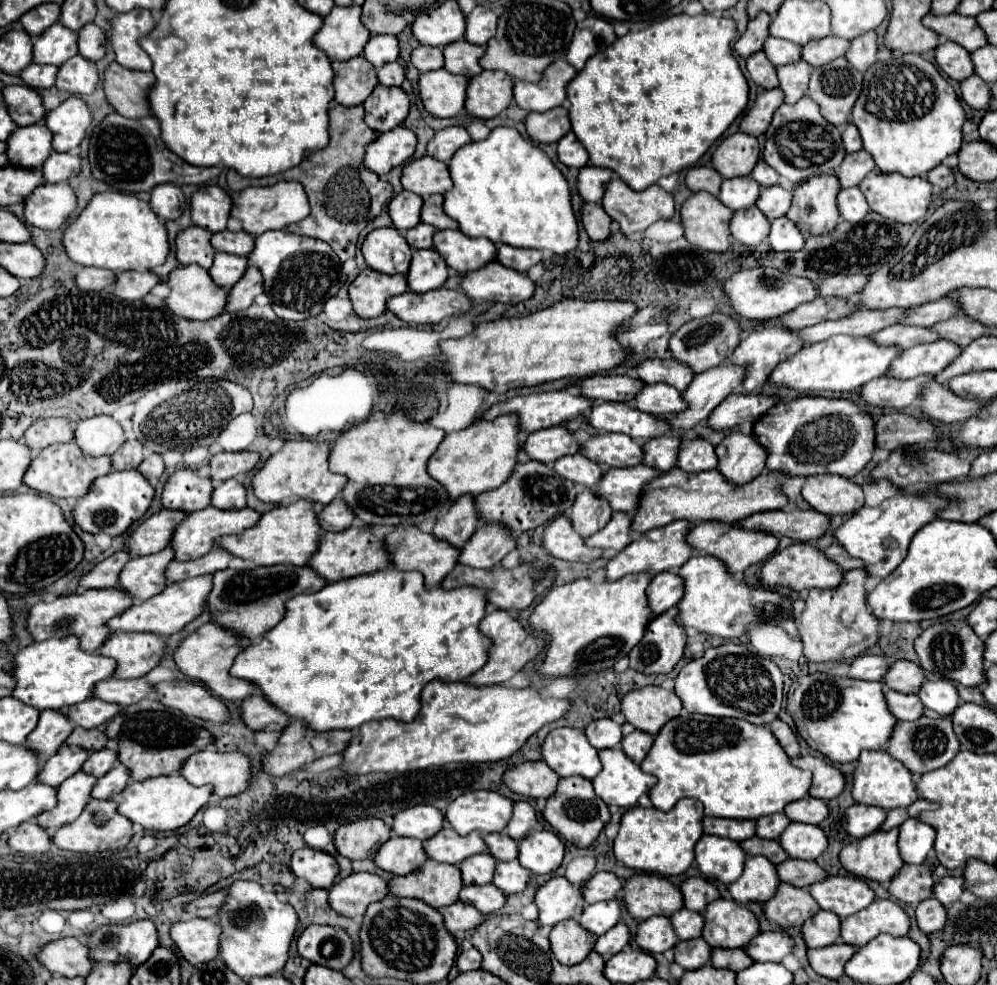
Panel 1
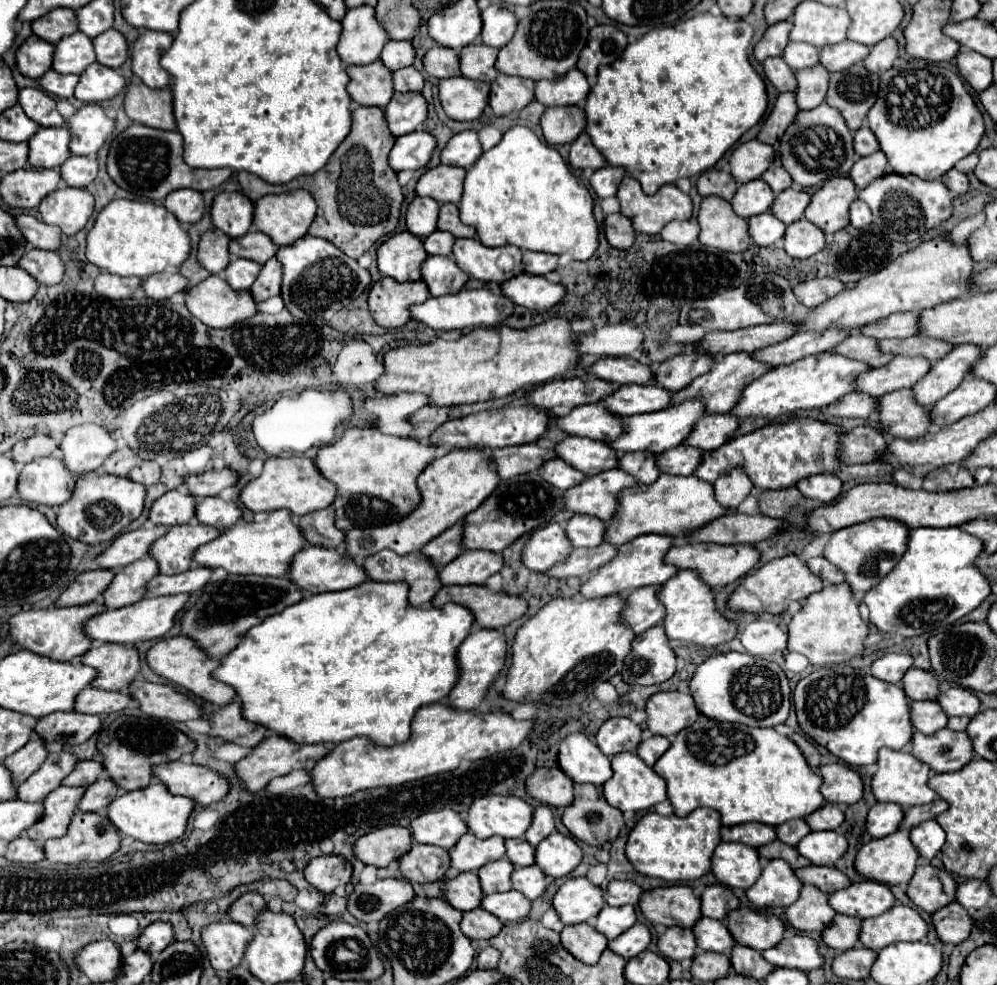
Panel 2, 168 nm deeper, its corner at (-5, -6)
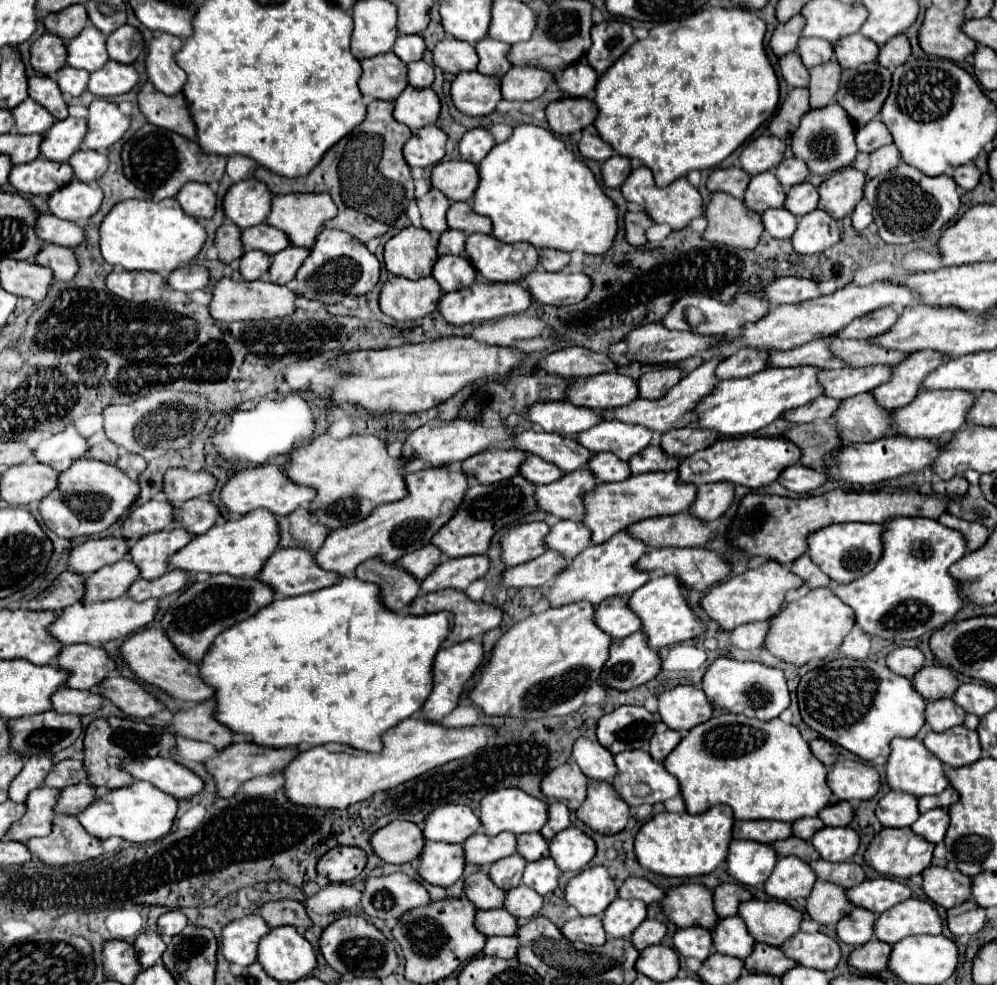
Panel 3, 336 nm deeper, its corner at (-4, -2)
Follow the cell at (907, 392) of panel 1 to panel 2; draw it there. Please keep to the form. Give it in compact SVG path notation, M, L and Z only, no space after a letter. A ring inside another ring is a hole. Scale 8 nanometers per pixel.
M854 391L854 395L844 395L834 403L834 407L826 407L824 413L828 415L840 415L840 417L864 417L868 419L872 413L878 411L878 399L860 391Z

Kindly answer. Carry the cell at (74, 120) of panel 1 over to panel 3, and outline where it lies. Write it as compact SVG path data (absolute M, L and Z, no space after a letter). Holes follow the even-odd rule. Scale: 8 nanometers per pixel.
M95 99L89 107L89 133L85 137L85 147L107 151L113 143L117 143L131 125L131 119L123 115L117 103L107 99Z

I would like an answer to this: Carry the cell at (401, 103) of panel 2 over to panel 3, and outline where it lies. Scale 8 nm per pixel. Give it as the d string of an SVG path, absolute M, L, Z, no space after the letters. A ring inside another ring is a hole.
M407 87L395 101L393 115L399 123L407 125L411 131L417 131L425 125L433 125L439 119L439 113L441 101L431 87L427 89Z

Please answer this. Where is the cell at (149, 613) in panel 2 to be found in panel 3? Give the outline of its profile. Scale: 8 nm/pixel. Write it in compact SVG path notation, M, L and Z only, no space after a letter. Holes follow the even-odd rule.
M125 595L119 599L113 599L113 601L101 601L101 603L79 601L67 609L63 609L61 615L53 621L53 625L49 625L49 631L63 645L73 645L73 643L101 645L101 643L107 643L107 641L117 639L117 637L133 635L139 629L147 627L153 621L157 607L159 607L157 599L147 599L143 603L137 603Z

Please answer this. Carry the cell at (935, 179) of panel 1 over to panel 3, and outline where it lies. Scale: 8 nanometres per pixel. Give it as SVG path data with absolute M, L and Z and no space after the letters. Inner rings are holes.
M967 163L967 165L961 165L953 171L953 179L957 181L957 185L965 191L971 191L975 189L975 185L979 183L979 177L981 177L981 171L977 169L975 163Z

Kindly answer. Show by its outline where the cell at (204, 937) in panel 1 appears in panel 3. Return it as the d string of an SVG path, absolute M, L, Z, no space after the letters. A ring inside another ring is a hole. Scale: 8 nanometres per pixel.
M247 915L223 929L223 955L229 963L249 967L257 961L257 945L271 931L261 915Z

